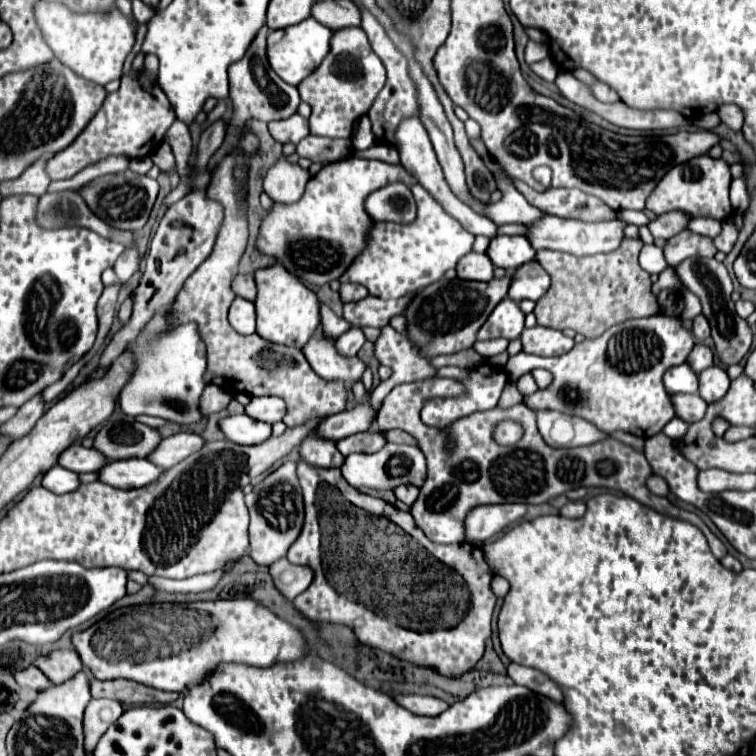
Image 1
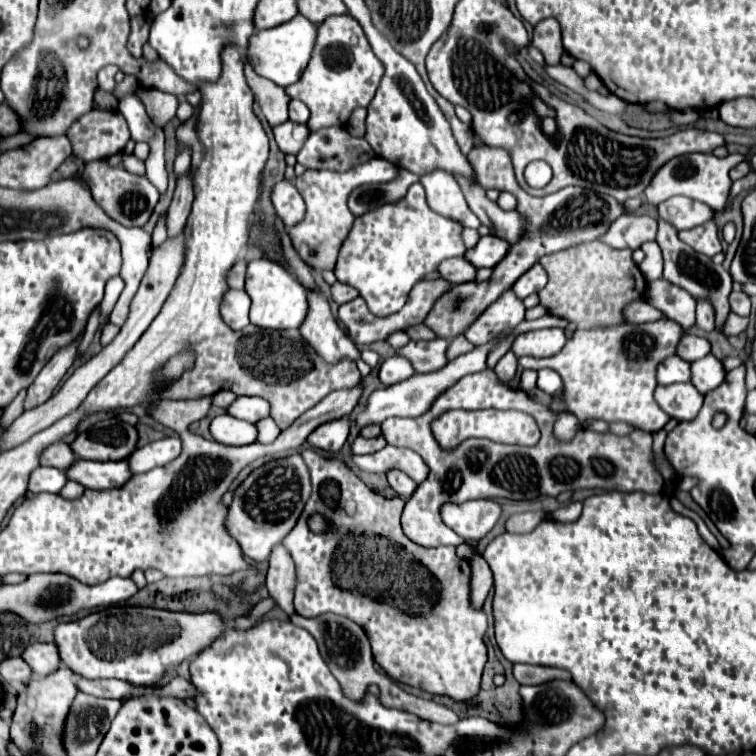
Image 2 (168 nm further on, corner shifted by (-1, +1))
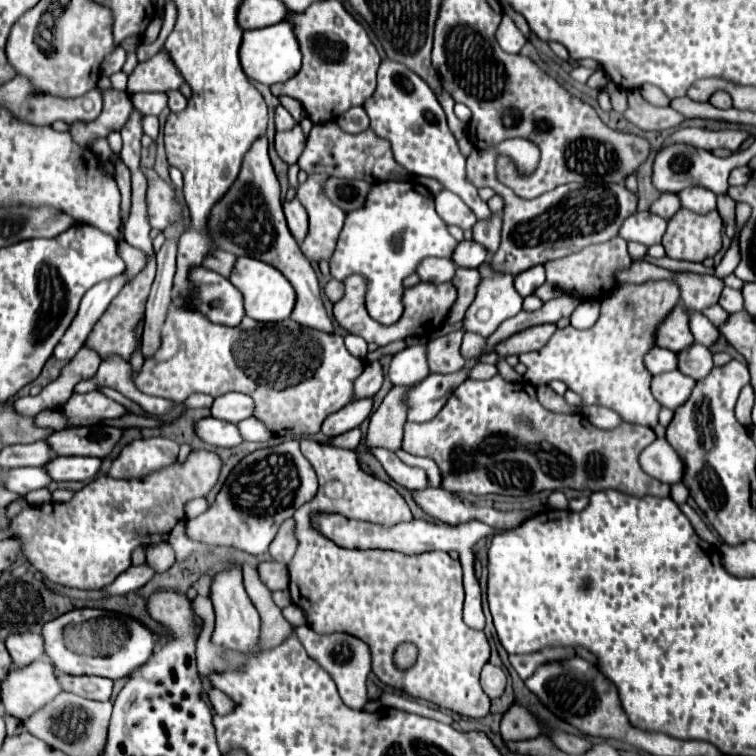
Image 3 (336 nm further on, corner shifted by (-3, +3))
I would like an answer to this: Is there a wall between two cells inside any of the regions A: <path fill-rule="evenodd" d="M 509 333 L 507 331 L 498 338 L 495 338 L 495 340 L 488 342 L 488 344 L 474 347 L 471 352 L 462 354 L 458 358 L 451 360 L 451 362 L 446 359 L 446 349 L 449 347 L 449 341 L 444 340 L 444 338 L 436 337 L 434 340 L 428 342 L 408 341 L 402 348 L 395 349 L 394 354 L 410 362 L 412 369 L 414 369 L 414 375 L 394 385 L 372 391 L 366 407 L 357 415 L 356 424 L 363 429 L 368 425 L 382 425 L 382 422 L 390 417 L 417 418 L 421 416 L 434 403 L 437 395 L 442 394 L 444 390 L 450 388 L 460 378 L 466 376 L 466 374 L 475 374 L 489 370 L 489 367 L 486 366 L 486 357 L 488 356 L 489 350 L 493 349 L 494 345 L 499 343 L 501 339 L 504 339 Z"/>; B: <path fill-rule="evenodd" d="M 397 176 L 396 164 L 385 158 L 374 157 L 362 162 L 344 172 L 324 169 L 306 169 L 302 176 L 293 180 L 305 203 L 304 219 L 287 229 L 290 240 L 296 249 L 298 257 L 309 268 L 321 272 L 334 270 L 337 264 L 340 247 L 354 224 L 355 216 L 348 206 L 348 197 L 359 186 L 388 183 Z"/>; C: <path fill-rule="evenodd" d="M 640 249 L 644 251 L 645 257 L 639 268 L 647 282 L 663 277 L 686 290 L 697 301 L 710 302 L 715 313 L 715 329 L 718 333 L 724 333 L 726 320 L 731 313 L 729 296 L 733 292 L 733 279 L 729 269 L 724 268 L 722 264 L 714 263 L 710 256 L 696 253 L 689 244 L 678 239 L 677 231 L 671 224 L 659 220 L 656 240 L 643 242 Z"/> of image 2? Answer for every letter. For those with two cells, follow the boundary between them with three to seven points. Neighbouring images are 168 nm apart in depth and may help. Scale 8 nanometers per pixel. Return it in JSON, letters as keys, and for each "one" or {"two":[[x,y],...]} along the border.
{"A":{"two":[[449,361],[435,371],[414,373]]},"B":"one","C":{"two":[[655,240],[661,251],[663,276]]}}

